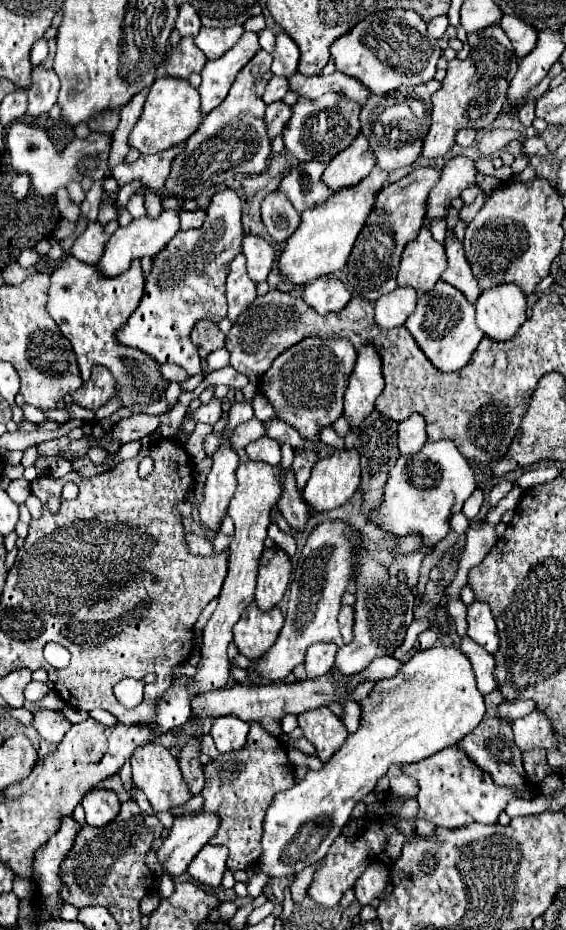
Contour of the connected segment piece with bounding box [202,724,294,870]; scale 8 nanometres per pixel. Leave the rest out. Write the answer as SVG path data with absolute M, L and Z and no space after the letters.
M250 724L250 734L248 734L246 746L232 752L232 758L234 760L230 760L230 754L218 754L210 764L204 766L206 784L202 790L202 796L204 796L202 812L212 812L212 814L220 816L220 828L216 830L216 836L212 836L210 844L226 846L230 850L228 862L226 862L228 868L230 870L248 870L250 866L254 866L258 862L258 856L262 852L260 836L264 832L262 824L264 824L266 810L278 792L294 786L294 768L286 758L286 748L284 748L282 740L270 736L264 728L260 728L260 724Z

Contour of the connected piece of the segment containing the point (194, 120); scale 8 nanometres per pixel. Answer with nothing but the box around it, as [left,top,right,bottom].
[128,76,202,154]

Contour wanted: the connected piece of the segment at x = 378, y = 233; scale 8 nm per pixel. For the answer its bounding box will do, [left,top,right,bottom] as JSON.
[346,168,440,304]

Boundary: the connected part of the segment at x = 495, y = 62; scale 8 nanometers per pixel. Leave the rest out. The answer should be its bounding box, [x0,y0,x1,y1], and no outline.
[422,24,518,158]

